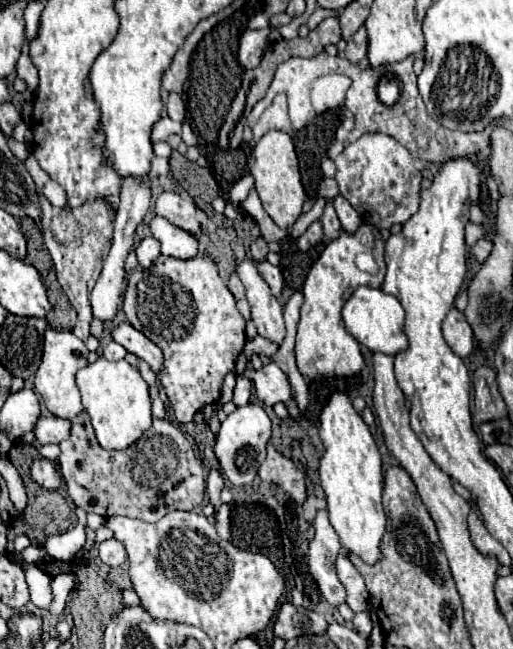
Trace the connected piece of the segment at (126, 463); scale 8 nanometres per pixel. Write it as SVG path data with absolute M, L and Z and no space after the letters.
M83 410L71 428L71 436L59 444L59 470L77 508L103 518L121 514L143 522L157 522L169 510L193 510L203 504L205 476L183 432L169 420L153 420L151 428L129 448L109 452L95 438L89 414Z

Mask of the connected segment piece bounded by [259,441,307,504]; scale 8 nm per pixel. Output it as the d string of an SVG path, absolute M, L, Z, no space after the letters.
M270 441L266 445L266 451L267 456L259 468L259 476L267 482L275 482L277 486L285 488L285 492L289 492L289 496L297 504L303 504L307 500L305 474L289 458L279 454Z

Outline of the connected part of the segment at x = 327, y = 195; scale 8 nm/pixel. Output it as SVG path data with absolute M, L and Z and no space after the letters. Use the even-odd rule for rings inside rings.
M325 178L325 180L319 184L319 190L317 190L315 199L321 197L325 198L325 200L333 200L337 194L339 194L337 182L335 182L333 178Z

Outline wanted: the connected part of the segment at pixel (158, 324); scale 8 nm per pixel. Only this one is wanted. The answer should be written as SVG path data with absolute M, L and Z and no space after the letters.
M159 256L155 266L147 270L133 270L129 274L123 298L123 312L127 316L127 322L135 330L143 332L151 342L155 342L163 350L165 368L161 370L159 380L179 422L183 424L191 422L195 412L219 400L223 378L225 374L233 372L235 360L243 352L247 338L245 338L245 318L239 314L235 298L219 278L217 266L211 258L195 256L191 260L177 260L169 256Z

